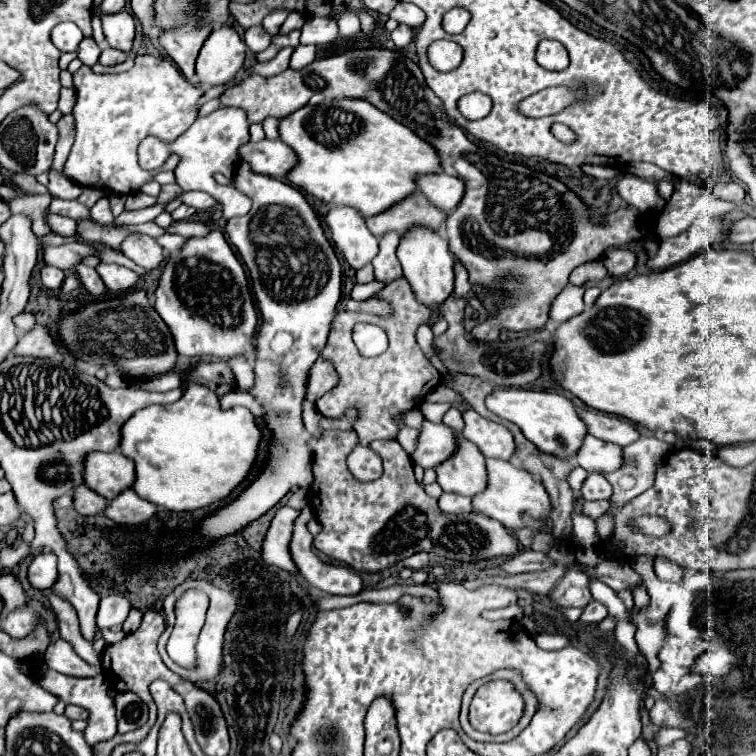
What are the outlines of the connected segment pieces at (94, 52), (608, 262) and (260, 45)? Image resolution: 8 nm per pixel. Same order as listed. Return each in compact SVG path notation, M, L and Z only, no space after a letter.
M85 38L85 40L79 44L79 48L77 48L77 58L79 58L85 66L93 66L93 64L97 62L99 54L101 54L101 50L99 50L99 46L95 44L93 38Z
M613 248L605 252L603 258L605 268L609 270L609 274L627 274L629 270L635 268L637 264L637 256L633 250L625 250L625 248Z
M253 26L245 30L245 44L251 52L261 52L271 44L271 36L263 30L263 26Z

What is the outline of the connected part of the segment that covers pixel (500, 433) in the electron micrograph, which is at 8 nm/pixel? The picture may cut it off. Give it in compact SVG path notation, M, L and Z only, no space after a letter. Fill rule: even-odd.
M467 408L463 412L463 420L465 420L463 428L465 440L473 442L485 458L509 460L513 456L515 452L513 434L503 424L485 420L473 408Z

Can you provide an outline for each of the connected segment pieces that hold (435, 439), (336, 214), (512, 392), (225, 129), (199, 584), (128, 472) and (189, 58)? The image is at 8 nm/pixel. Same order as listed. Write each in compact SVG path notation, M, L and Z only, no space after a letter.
M425 420L417 442L417 450L411 456L411 460L423 468L437 468L443 460L455 454L457 444L459 440L455 430L447 428L445 424L433 424Z
M333 206L325 214L331 240L345 260L357 270L363 268L379 252L379 240L365 226L365 218L351 206Z
M497 388L487 396L485 402L491 412L509 422L515 422L525 438L545 454L573 460L575 452L579 452L579 444L583 444L583 438L587 436L587 426L583 420L579 420L575 404L563 394L525 388Z
M221 106L219 110L199 118L183 136L179 136L177 142L173 142L173 152L181 156L179 166L175 168L177 184L189 192L189 190L203 190L211 194L221 206L223 206L223 216L227 220L235 216L245 216L251 210L251 198L241 194L235 186L221 186L215 182L213 174L221 172L227 178L233 178L235 168L239 166L239 148L249 142L249 118L247 112L241 108L231 108L231 106Z
M187 580L187 582L183 582L183 584L179 584L175 590L171 590L171 592L167 594L167 598L163 600L163 612L165 612L165 624L167 624L167 626L165 626L165 632L161 634L161 638L158 640L157 650L167 668L171 668L173 672L177 672L181 678L187 678L187 680L191 680L191 682L195 682L195 684L203 684L205 680L207 680L207 682L211 680L211 672L203 672L201 668L191 668L191 670L179 668L179 666L169 658L166 650L167 641L173 630L173 624L175 624L175 614L173 614L175 600L183 594L183 590L189 590L189 588L199 588L199 590L203 590L203 592L209 596L209 610L207 610L205 624L203 624L203 628L201 628L201 632L199 632L199 640L197 640L195 652L197 652L197 656L201 656L201 662L199 662L199 664L211 664L211 672L217 672L217 674L219 674L219 668L221 668L223 634L225 634L225 628L227 628L227 622L229 622L231 614L237 610L237 600L235 600L233 594L229 594L229 592L225 592L225 590L221 590L221 588L215 588L213 584L209 584L209 582L205 582L205 580Z
M91 452L85 460L85 484L107 500L119 496L135 482L135 464L131 458L115 452Z
M199 20L179 28L179 30L169 30L161 34L163 40L163 48L167 50L167 54L175 60L175 64L181 68L181 72L185 74L185 78L193 78L195 76L195 60L197 54L205 42L205 38L209 36L211 28L197 28Z

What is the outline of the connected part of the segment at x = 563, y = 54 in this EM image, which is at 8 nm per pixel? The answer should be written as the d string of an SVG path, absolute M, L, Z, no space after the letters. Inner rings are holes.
M543 40L537 46L537 62L547 70L563 70L569 65L567 48L557 40Z

